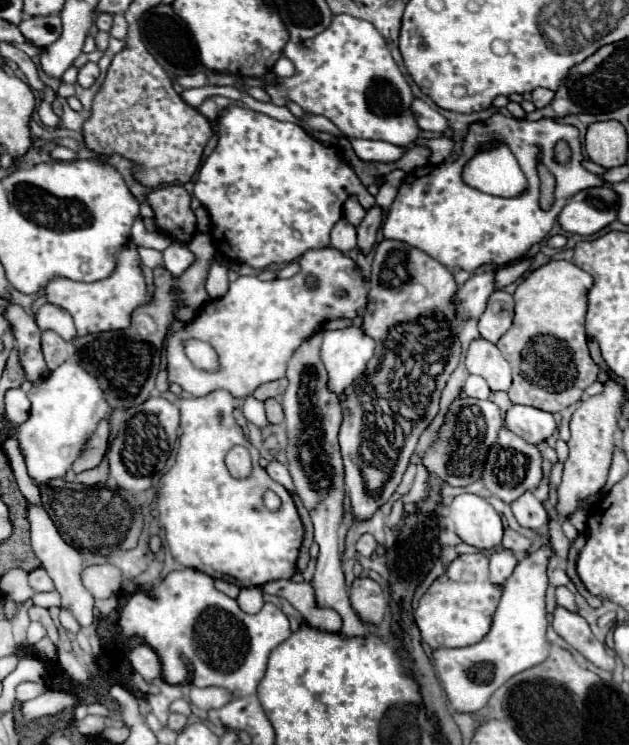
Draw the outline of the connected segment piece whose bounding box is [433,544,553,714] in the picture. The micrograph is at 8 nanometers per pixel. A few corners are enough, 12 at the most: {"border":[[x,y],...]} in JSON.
{"border":[[549,544],[513,570],[489,634],[433,650],[455,712],[547,660]]}

